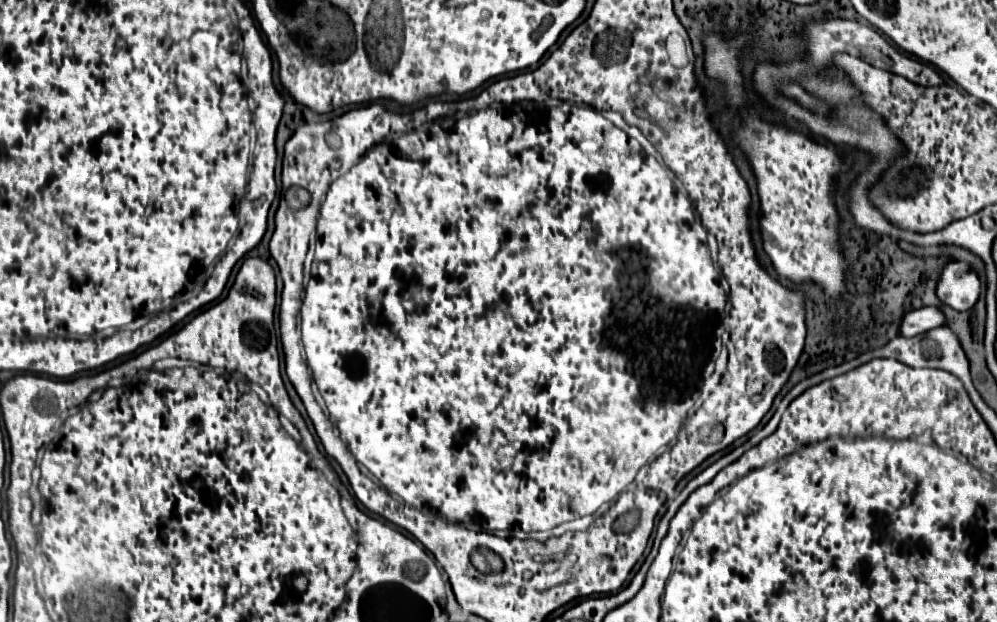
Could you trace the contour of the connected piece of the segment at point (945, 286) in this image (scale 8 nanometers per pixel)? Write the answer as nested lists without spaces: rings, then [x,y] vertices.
[[[950,262],[938,282],[938,298],[958,312],[970,310],[980,296],[980,278],[968,262]]]

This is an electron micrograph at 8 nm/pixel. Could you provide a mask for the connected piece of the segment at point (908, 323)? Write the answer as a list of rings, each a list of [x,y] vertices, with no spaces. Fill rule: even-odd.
[[[924,306],[918,310],[912,310],[904,316],[902,326],[900,326],[900,336],[918,336],[928,330],[934,330],[938,326],[946,324],[946,316],[940,308],[934,306]]]

